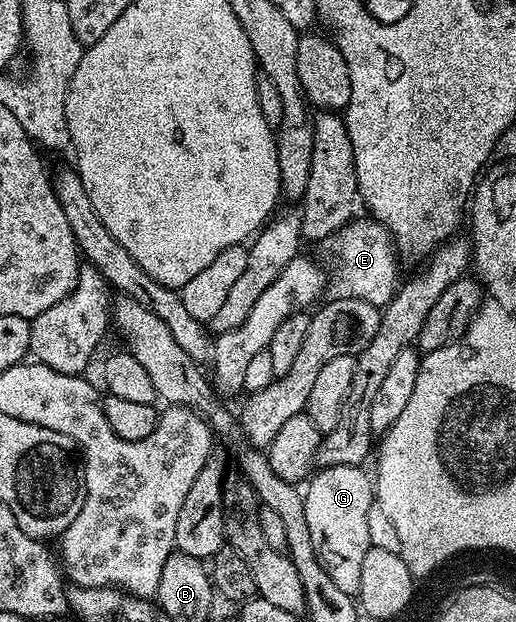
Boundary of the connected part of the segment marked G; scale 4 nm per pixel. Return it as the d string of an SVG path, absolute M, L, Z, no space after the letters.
M340 464L312 473L304 489L307 510L307 530L311 530L311 546L319 558L319 566L327 570L331 582L343 590L343 594L356 597L363 558L370 548L367 534L367 510L375 503L375 484L356 464Z

